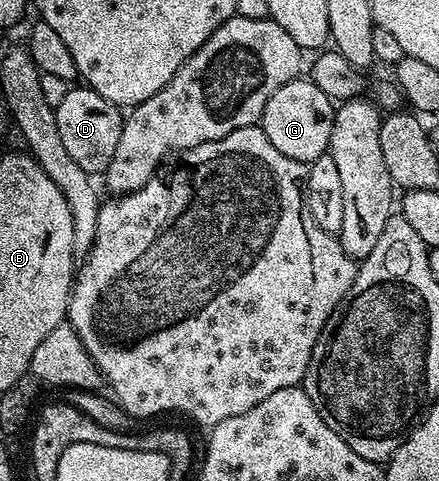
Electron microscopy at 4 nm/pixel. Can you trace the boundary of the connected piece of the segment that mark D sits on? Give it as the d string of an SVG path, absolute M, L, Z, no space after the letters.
M70 87L67 98L59 102L55 109L55 122L59 126L59 135L63 137L63 147L71 158L75 158L75 163L91 174L103 174L107 166L111 166L111 158L115 158L115 149L119 147L119 134L125 125L123 112L94 88L80 87Z

